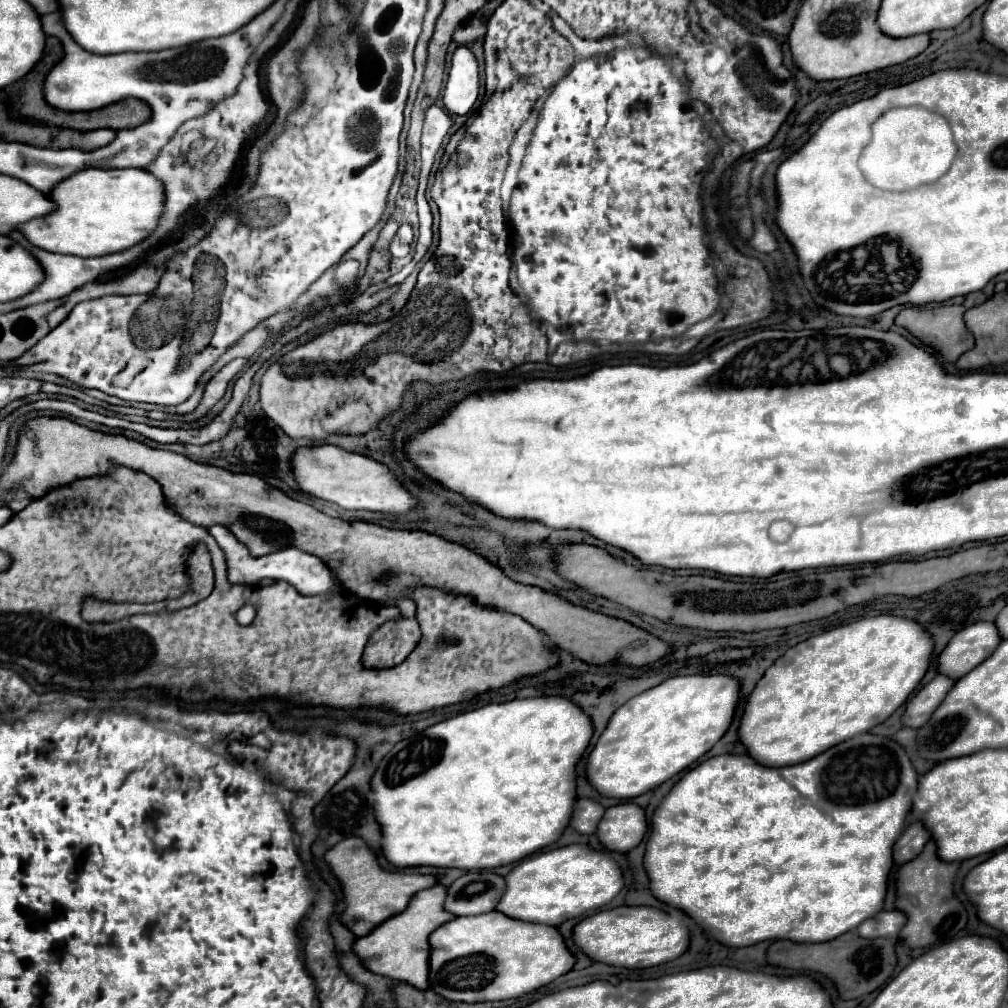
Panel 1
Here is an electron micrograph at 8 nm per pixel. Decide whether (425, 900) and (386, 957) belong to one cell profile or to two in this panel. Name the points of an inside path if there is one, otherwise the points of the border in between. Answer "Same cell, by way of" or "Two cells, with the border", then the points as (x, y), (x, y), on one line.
Same cell, by way of (394, 961)

